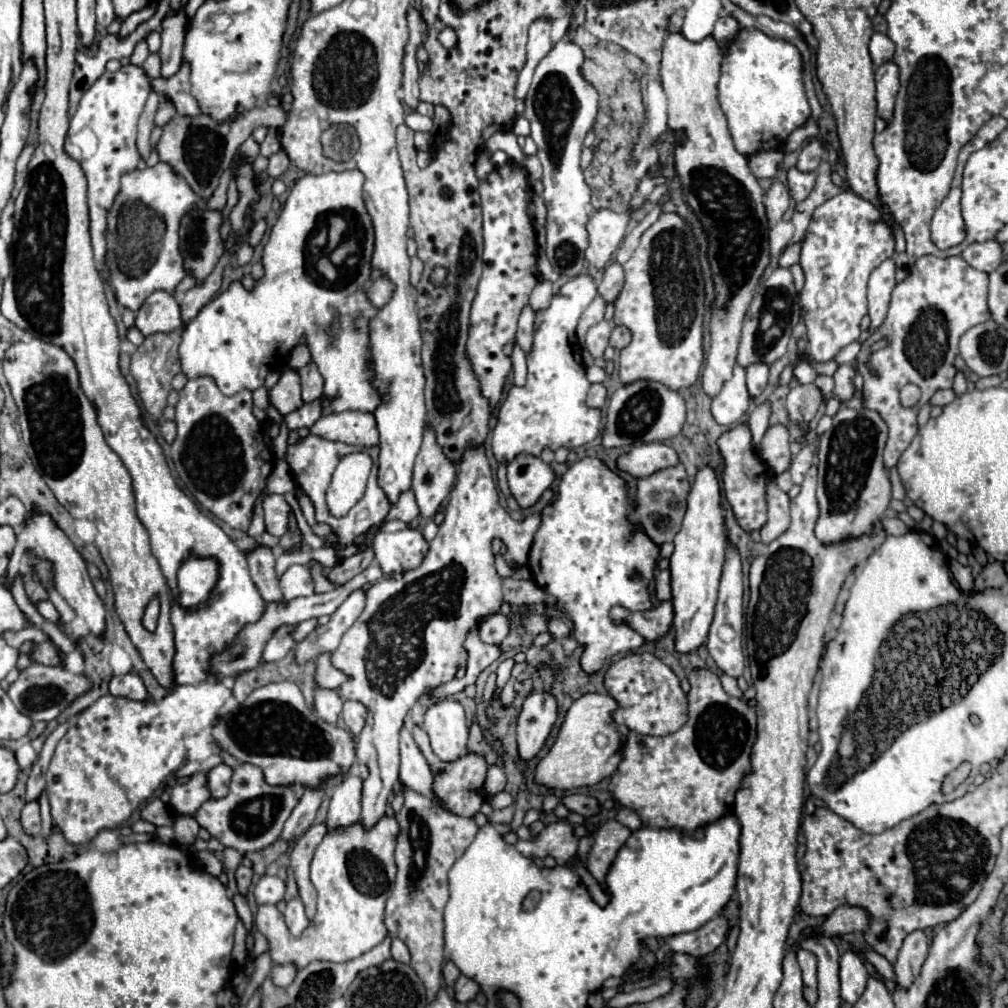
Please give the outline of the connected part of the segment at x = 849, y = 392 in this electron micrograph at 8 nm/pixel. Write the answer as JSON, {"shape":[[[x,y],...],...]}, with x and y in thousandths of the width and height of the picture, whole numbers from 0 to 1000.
{"shape":[[[835,361],[835,363],[829,367],[827,379],[829,379],[827,391],[829,391],[829,395],[833,397],[833,401],[839,401],[841,397],[847,395],[847,389],[849,389],[849,385],[847,385],[847,367],[845,367],[841,361]]]}

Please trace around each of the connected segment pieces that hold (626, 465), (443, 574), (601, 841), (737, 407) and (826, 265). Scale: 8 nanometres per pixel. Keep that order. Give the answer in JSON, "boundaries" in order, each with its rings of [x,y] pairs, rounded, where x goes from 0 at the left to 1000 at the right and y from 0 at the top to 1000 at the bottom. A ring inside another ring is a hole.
{"boundaries":[[[[647,438],[641,442],[629,442],[623,450],[617,450],[613,454],[613,464],[631,474],[641,474],[653,466],[667,464],[673,458],[673,448],[667,442],[659,438]]],[[[480,440],[466,442],[460,446],[454,462],[452,482],[446,488],[446,498],[442,502],[442,514],[427,538],[427,550],[421,554],[419,562],[399,569],[397,573],[381,573],[363,585],[363,603],[349,619],[349,623],[339,631],[337,641],[329,647],[329,661],[345,671],[345,675],[335,683],[335,688],[343,694],[355,694],[365,702],[363,720],[355,730],[353,748],[365,760],[367,770],[361,774],[359,782],[359,817],[369,819],[381,810],[385,788],[395,776],[395,726],[399,722],[403,706],[411,700],[415,690],[429,681],[446,677],[456,659],[462,659],[460,631],[474,619],[474,613],[494,607],[498,599],[498,575],[490,563],[488,536],[498,534],[502,540],[502,558],[512,562],[522,562],[522,554],[536,520],[536,510],[528,510],[518,517],[508,516],[506,510],[494,498],[494,486],[488,474],[486,458],[482,454]]],[[[601,813],[595,817],[589,839],[583,845],[583,855],[581,855],[585,867],[595,877],[599,877],[599,869],[601,869],[607,853],[611,851],[611,845],[619,839],[623,829],[625,829],[625,823],[611,813]]],[[[728,363],[728,373],[718,381],[716,389],[706,397],[706,413],[712,421],[730,421],[744,403],[746,395],[740,385],[740,365]]],[[[835,188],[808,208],[794,254],[800,274],[794,302],[802,325],[802,349],[808,359],[821,359],[837,343],[851,337],[853,319],[861,312],[863,270],[885,252],[887,230],[875,218],[875,210],[851,192]]]]}

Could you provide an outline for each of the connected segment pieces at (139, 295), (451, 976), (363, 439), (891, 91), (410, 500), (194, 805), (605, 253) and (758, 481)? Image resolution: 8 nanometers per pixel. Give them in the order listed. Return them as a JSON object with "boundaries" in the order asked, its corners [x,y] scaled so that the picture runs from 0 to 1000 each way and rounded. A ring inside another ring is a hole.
{"boundaries":[[[[157,161],[155,165],[125,171],[121,175],[119,190],[115,192],[115,198],[107,208],[105,266],[109,272],[111,288],[123,306],[137,310],[143,298],[153,288],[173,290],[181,276],[188,272],[183,266],[183,256],[179,252],[179,218],[187,208],[194,204],[198,204],[200,208],[220,210],[224,204],[228,177],[230,167],[220,173],[212,192],[208,196],[200,196],[192,192],[185,179],[175,173],[167,161]]],[[[442,954],[440,960],[438,960],[438,966],[440,966],[440,974],[442,974],[442,978],[450,978],[452,970],[456,968],[456,962],[450,958],[450,954]]],[[[337,409],[319,413],[310,425],[310,431],[323,435],[323,437],[335,437],[343,440],[351,440],[357,444],[373,442],[375,440],[375,425],[371,411],[365,409]]],[[[879,62],[869,67],[869,101],[871,115],[883,123],[887,115],[887,101],[891,93],[891,65],[887,62]]],[[[401,486],[395,496],[391,498],[387,510],[385,510],[385,516],[399,516],[403,520],[407,520],[413,512],[417,510],[415,506],[415,500],[413,500],[413,494],[411,494],[411,488],[409,486]]],[[[194,766],[183,778],[175,778],[169,788],[169,802],[175,808],[192,808],[200,796],[208,792],[206,772],[202,766]]],[[[593,208],[585,216],[585,220],[583,220],[585,242],[581,246],[581,258],[589,266],[599,268],[603,264],[603,260],[607,258],[609,250],[615,246],[619,234],[621,234],[623,214],[625,214],[625,210],[611,212],[607,208]]],[[[740,421],[720,429],[714,433],[712,437],[714,448],[718,452],[720,458],[720,466],[718,466],[718,488],[722,498],[726,500],[728,512],[732,516],[732,520],[740,526],[754,526],[760,520],[760,496],[758,496],[758,482],[762,478],[762,474],[766,472],[764,464],[750,454],[750,450],[744,446],[744,425]]]]}

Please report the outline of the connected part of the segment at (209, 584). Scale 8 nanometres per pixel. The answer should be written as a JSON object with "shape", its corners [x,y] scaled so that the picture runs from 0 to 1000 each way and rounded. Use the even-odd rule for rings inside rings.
{"shape":[[[210,552],[185,554],[177,565],[177,589],[173,597],[183,605],[194,603],[196,599],[204,597],[216,577],[216,565],[218,560]]]}

